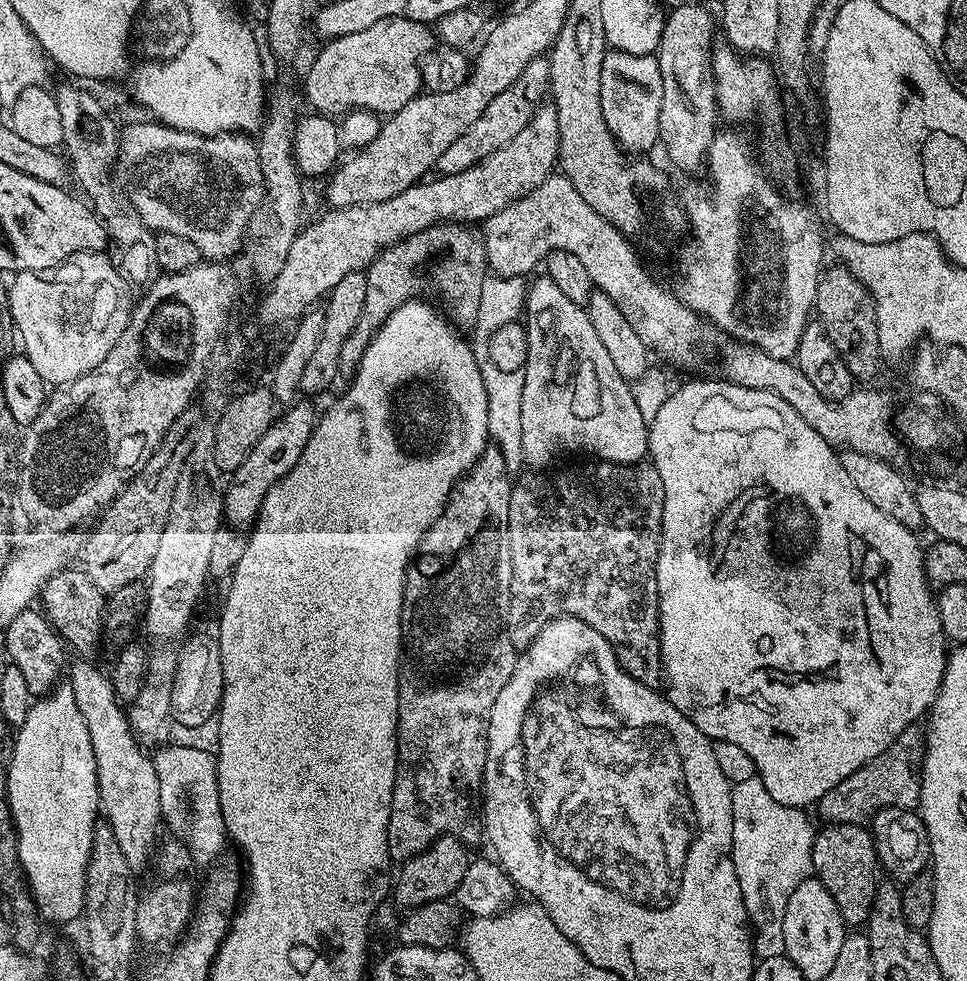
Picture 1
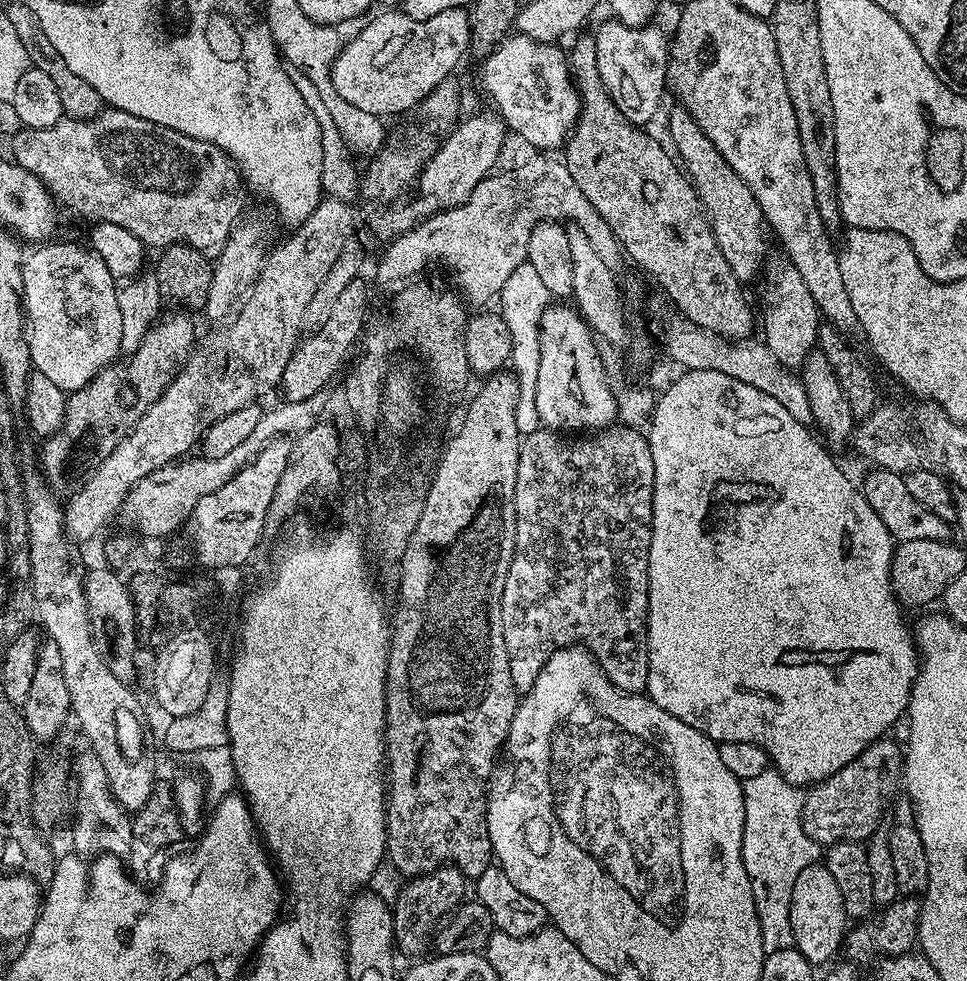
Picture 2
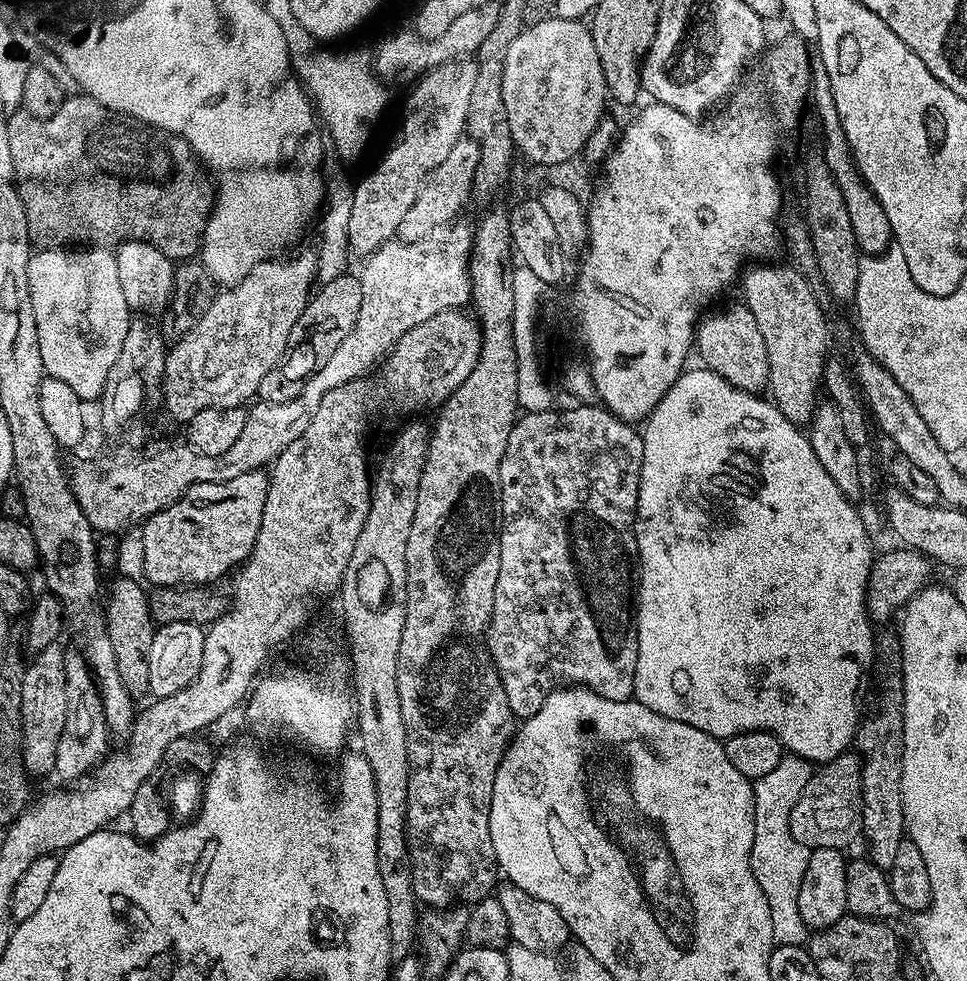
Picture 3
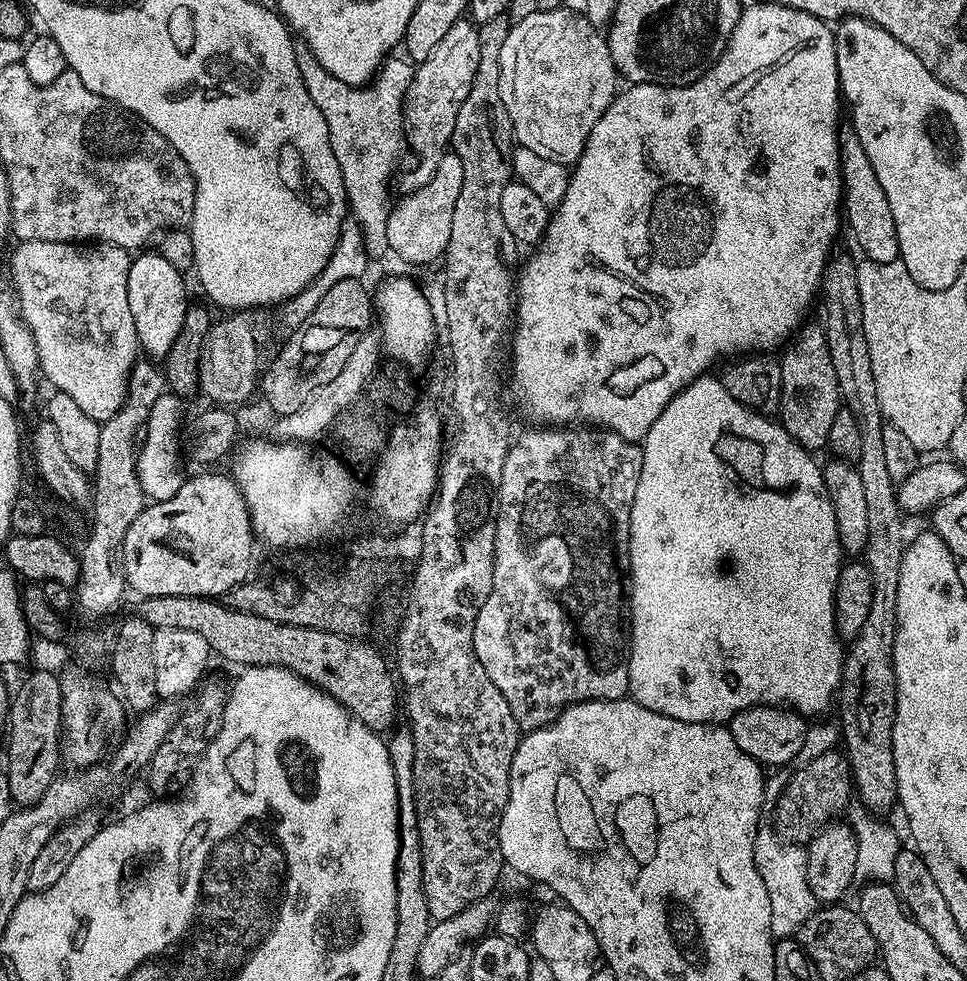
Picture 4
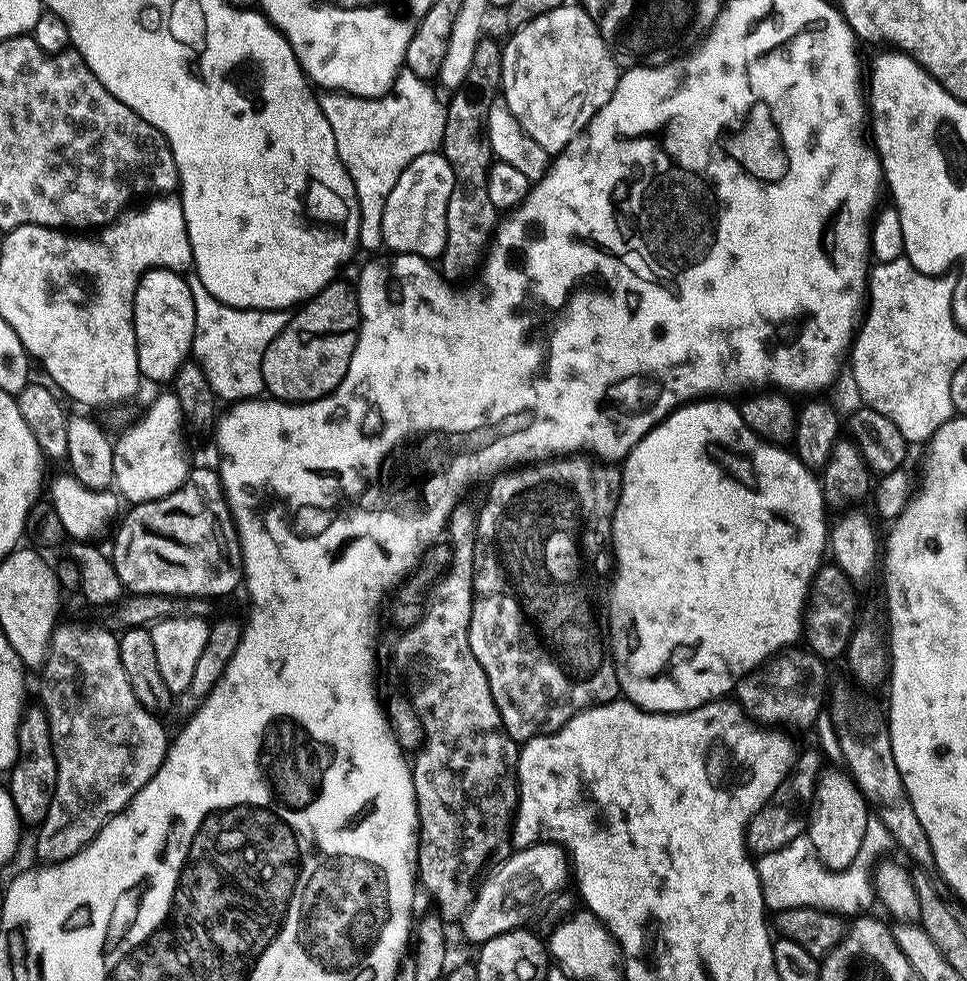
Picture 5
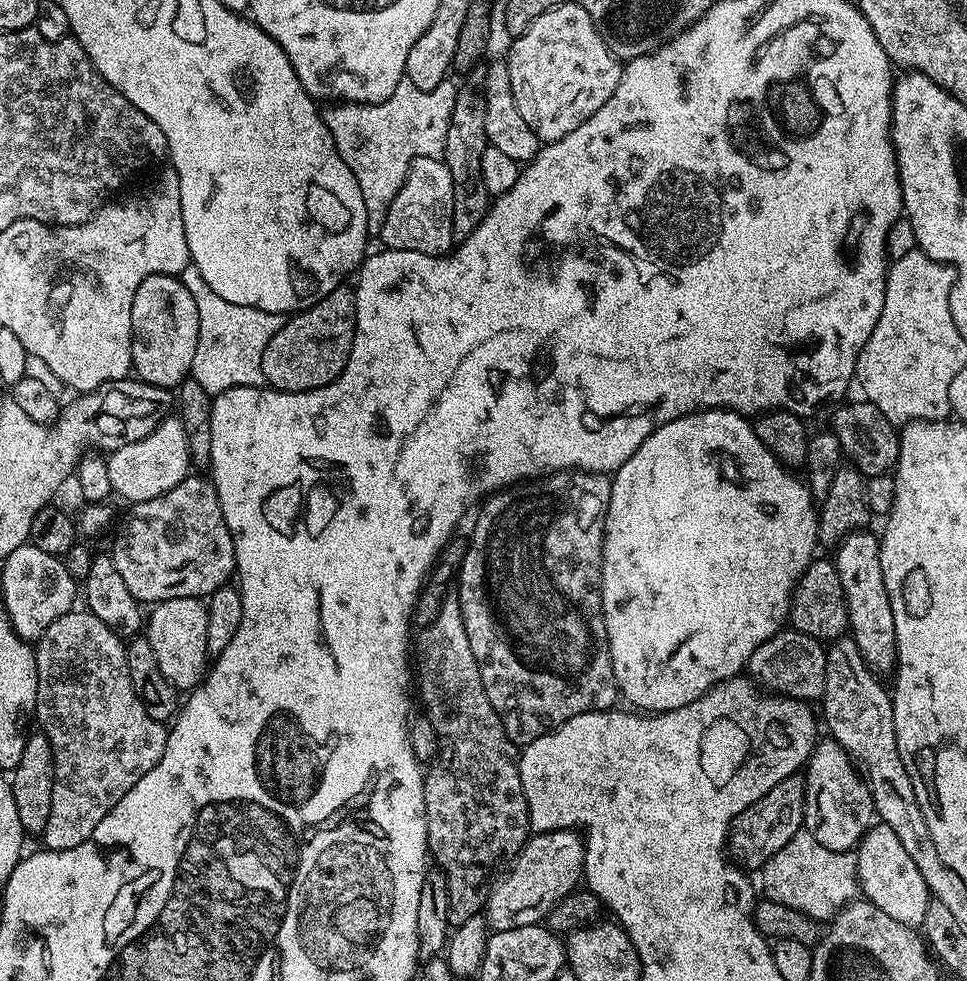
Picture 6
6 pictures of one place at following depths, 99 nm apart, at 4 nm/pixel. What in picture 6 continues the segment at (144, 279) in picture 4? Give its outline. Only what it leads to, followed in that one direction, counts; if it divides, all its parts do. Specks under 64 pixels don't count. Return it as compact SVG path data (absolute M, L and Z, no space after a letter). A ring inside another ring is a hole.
M151 276L138 286L132 307L132 372L139 379L169 390L189 379L198 334L198 309L179 278Z

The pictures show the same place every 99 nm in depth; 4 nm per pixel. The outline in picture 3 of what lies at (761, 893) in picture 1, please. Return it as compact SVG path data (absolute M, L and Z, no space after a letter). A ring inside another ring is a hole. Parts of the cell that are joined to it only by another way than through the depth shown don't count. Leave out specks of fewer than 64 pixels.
M785 754L782 762L770 770L770 774L762 774L752 785L754 794L754 846L750 850L750 866L754 870L754 878L758 878L758 886L762 886L762 894L766 894L766 906L770 906L770 926L774 926L776 944L799 944L807 941L810 930L802 922L802 914L798 914L798 890L802 886L802 878L810 862L810 850L790 834L790 810L794 802L802 794L804 784L810 782L814 764L811 760L803 760L801 756Z

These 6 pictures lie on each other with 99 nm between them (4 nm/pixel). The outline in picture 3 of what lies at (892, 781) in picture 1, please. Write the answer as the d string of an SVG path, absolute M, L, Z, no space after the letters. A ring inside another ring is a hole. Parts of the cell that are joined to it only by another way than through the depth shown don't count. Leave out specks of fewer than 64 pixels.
M849 750L838 758L819 765L813 771L810 782L804 784L798 802L790 810L790 834L802 842L809 850L813 848L838 848L847 849L847 844L852 844L862 832L862 786L860 785L860 758L855 751Z

